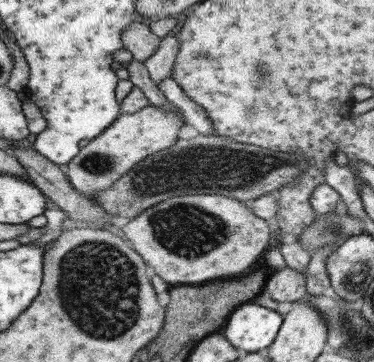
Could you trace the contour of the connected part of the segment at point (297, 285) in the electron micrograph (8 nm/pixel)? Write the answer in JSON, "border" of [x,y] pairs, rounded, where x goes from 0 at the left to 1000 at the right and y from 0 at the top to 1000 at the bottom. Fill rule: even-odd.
{"border":[[[762,738],[714,754],[703,807],[741,834],[799,831],[821,812],[818,773],[797,746]]]}

